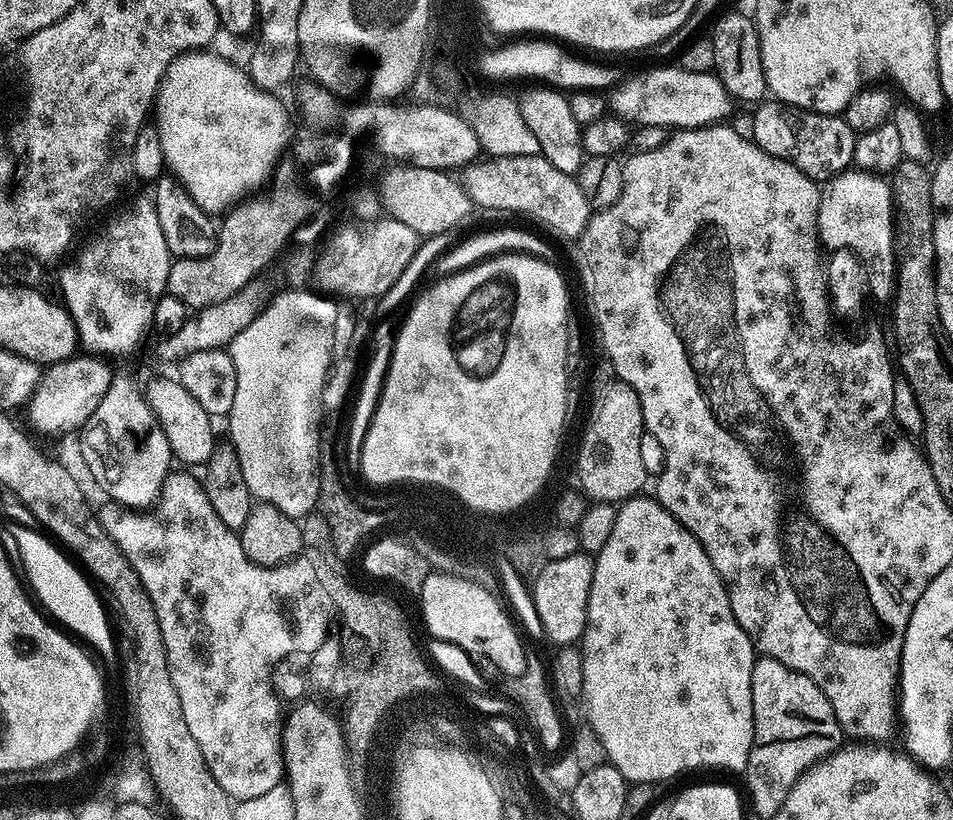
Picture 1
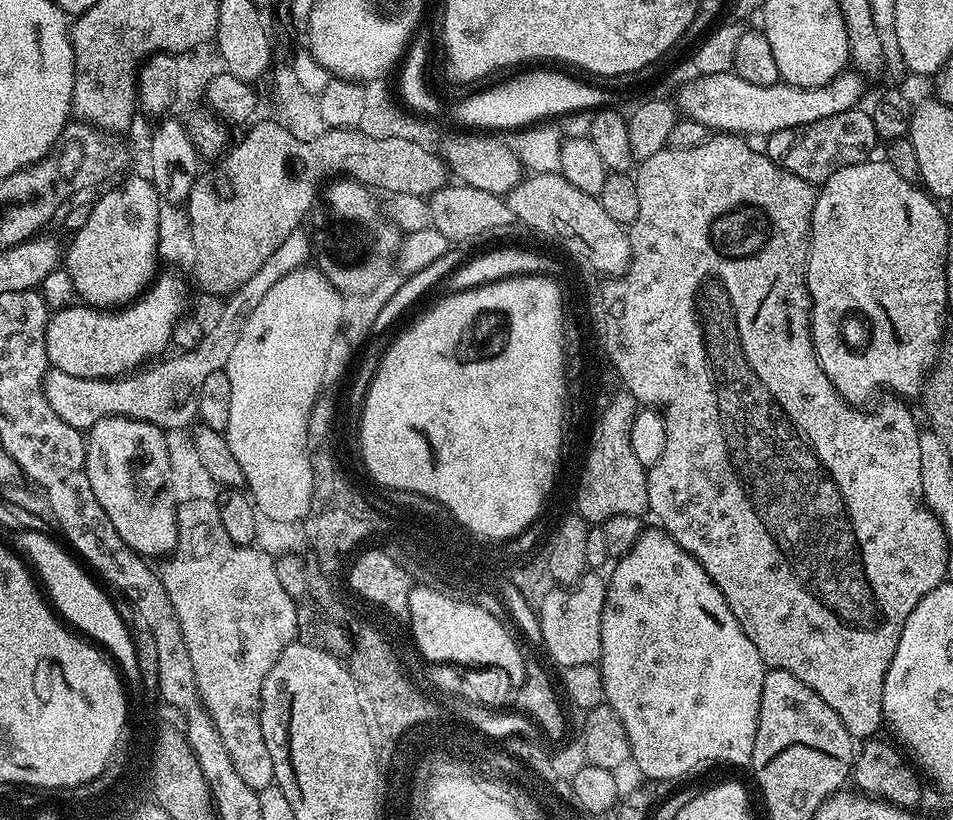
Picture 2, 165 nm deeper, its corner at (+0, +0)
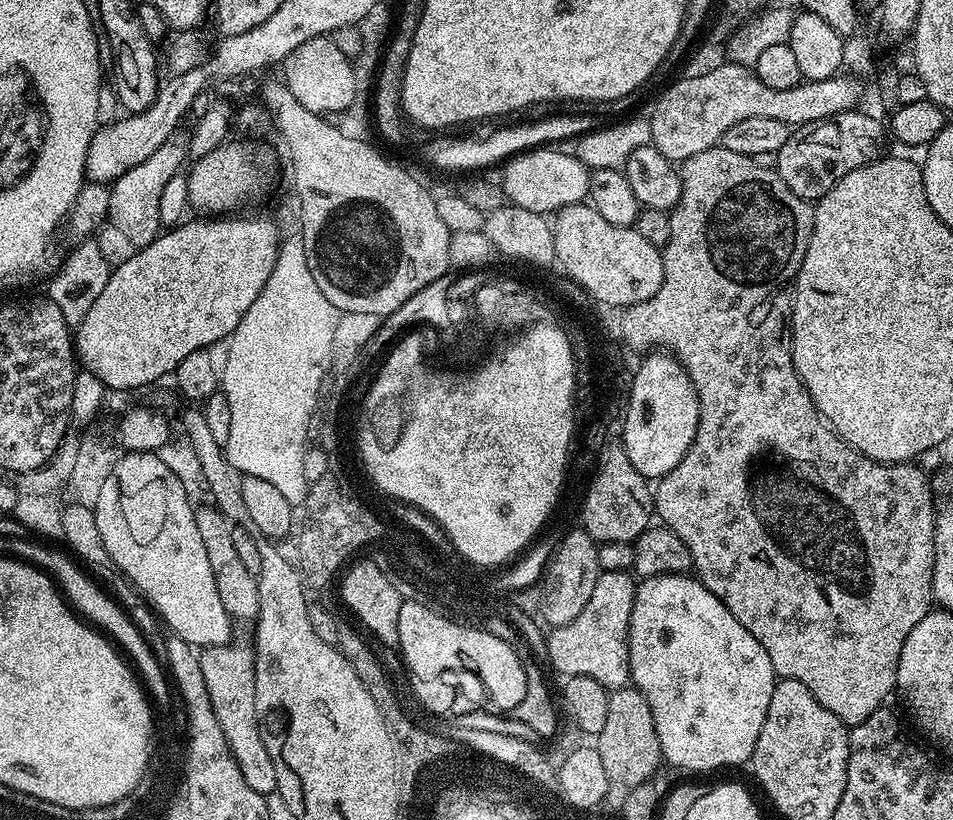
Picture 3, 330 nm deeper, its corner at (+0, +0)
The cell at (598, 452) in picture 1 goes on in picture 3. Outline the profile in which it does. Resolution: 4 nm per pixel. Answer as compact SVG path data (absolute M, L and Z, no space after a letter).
M615 445L604 449L603 459L600 461L600 473L591 490L582 496L582 501L584 501L584 505L580 508L581 521L579 520L579 523L584 531L590 534L590 538L600 546L605 546L604 544L631 545L650 527L654 520L653 485L647 476L638 474L638 470L634 470L634 462L630 462L626 450L620 452Z

